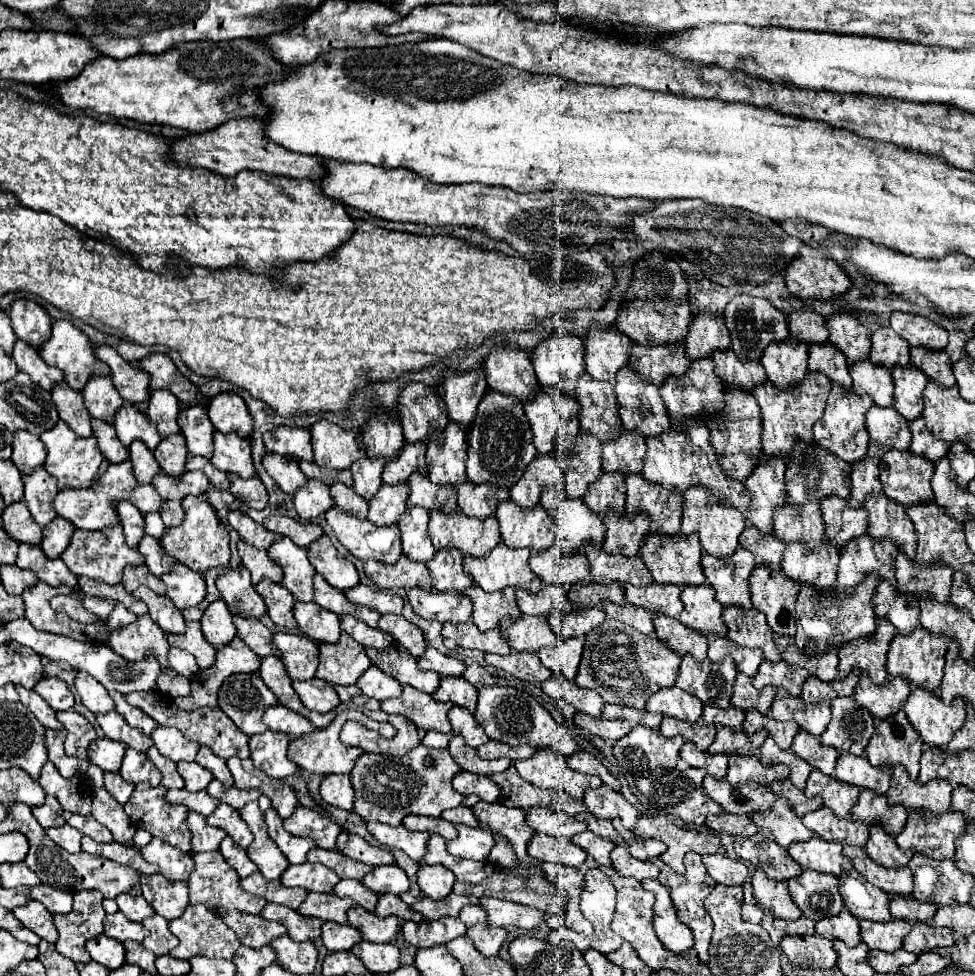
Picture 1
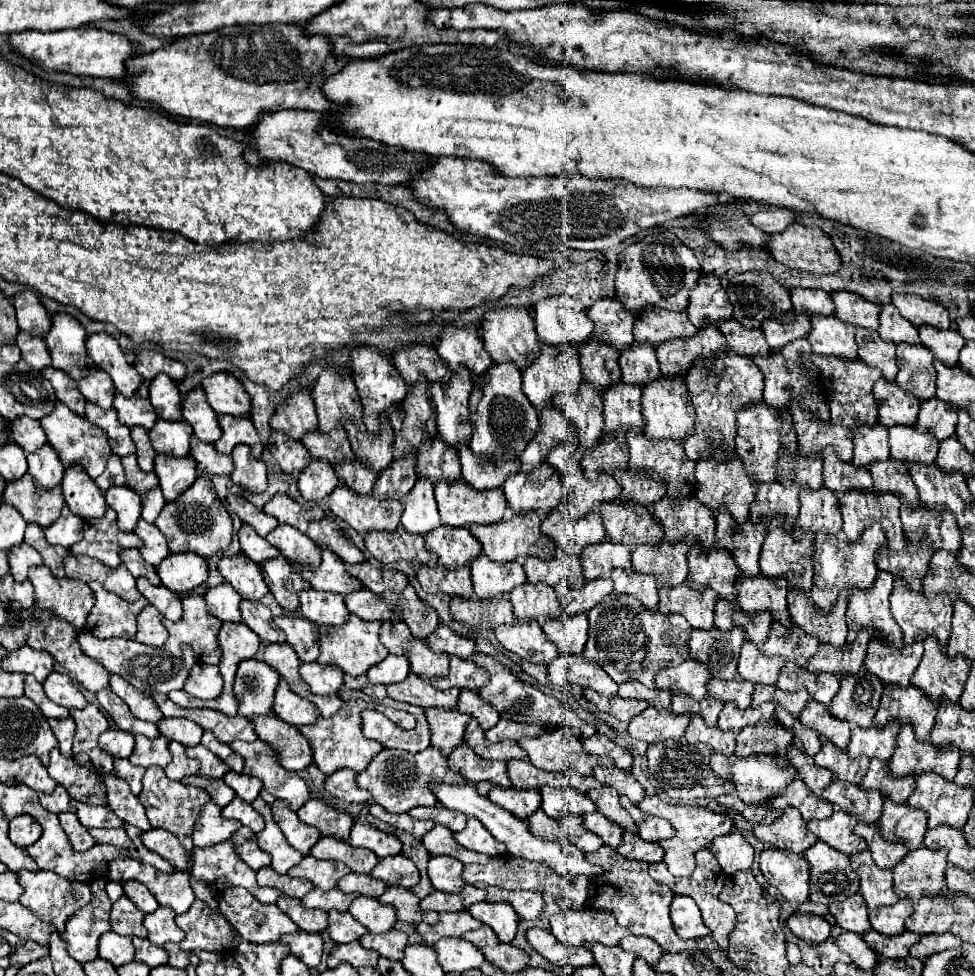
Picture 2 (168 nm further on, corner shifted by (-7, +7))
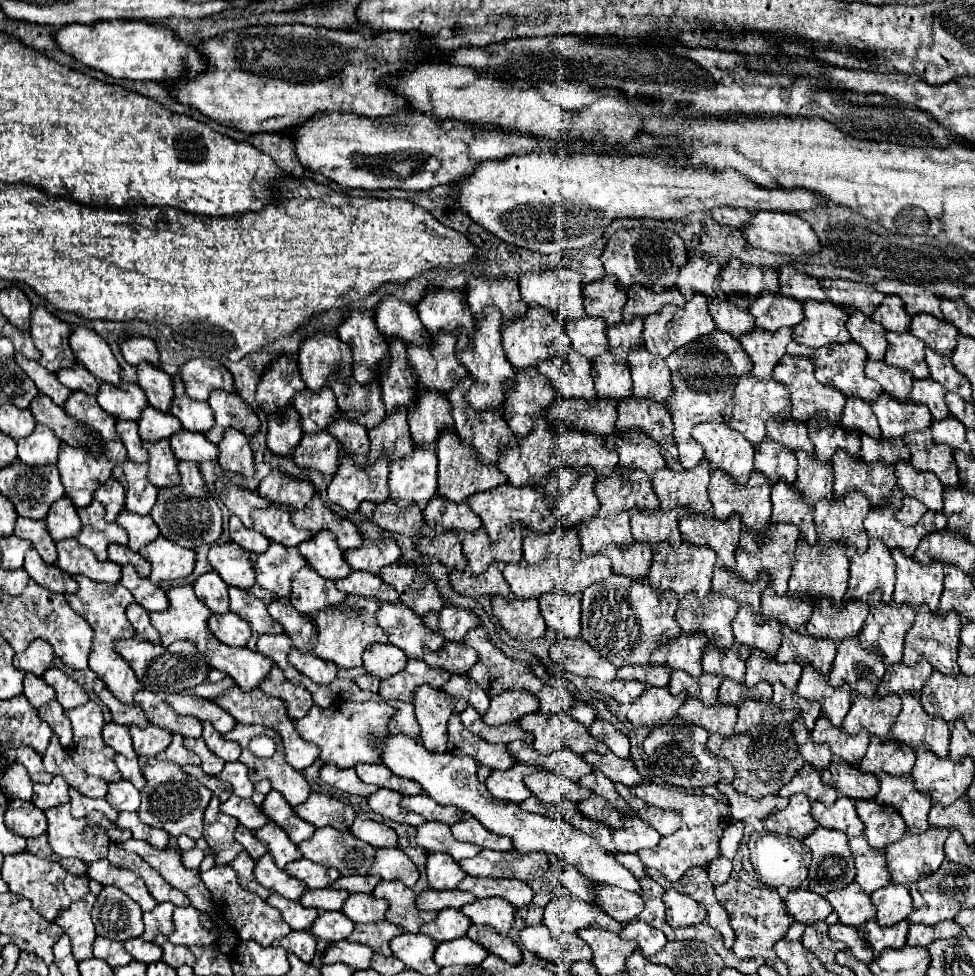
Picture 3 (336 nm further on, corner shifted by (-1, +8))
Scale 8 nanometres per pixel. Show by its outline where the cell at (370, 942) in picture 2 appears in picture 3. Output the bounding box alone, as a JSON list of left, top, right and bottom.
[347,920,401,956]

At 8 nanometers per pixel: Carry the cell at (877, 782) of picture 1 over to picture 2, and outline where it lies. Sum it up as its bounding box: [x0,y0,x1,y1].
[847,723,899,761]

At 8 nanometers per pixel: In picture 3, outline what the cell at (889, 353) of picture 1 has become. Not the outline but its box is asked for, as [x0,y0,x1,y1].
[871,296,911,334]

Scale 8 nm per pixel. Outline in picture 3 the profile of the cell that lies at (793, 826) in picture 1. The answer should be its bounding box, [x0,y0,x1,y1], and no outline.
[779,764,837,804]

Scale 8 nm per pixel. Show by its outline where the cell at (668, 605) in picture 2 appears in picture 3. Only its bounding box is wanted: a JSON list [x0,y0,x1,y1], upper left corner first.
[649,540,717,596]

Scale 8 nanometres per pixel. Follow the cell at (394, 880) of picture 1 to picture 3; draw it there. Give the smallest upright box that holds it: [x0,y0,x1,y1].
[371,848,419,886]

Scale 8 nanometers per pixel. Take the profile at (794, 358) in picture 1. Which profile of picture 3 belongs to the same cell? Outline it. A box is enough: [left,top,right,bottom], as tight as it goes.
[749,292,803,332]

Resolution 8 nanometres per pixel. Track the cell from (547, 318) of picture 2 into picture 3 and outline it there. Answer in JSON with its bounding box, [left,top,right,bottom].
[519,266,585,320]

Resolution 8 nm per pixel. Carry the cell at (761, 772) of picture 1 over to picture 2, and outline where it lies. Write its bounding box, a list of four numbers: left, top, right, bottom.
[735,721,793,759]

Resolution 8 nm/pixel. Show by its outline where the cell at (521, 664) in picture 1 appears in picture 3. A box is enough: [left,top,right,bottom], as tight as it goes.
[493,596,547,640]

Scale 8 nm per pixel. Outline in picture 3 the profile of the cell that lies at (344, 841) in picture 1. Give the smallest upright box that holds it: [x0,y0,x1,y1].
[351,818,397,848]

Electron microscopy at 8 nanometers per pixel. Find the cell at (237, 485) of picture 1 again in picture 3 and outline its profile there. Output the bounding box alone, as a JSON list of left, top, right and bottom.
[217,428,255,476]

